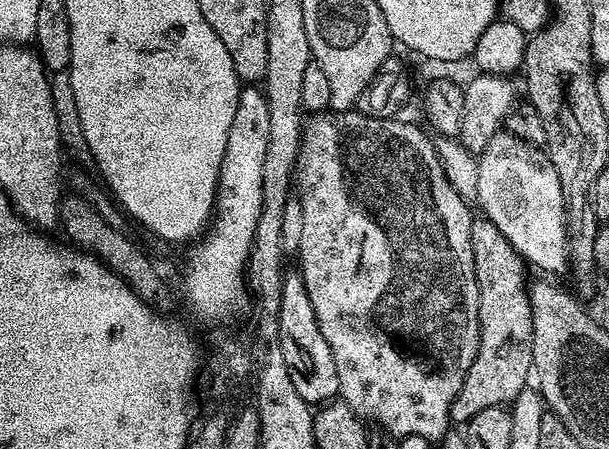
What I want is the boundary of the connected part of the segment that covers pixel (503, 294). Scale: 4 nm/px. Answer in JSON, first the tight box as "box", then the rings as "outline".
{"box":[450,216,534,420],"outline":[[[484,216],[475,217],[472,224],[472,250],[474,263],[476,264],[476,284],[480,288],[480,312],[478,313],[478,323],[480,324],[480,336],[478,337],[478,351],[476,352],[476,360],[472,360],[472,368],[468,368],[468,372],[464,376],[464,384],[460,388],[460,392],[456,396],[456,400],[450,406],[451,419],[468,420],[472,416],[476,416],[476,412],[484,412],[484,408],[492,408],[493,406],[509,407],[516,400],[516,396],[520,396],[520,392],[527,389],[528,382],[526,377],[531,377],[534,369],[534,361],[532,360],[532,312],[530,311],[530,295],[528,293],[528,277],[526,278],[526,270],[528,271],[525,259],[512,248],[510,242],[502,232],[491,221]]]}

